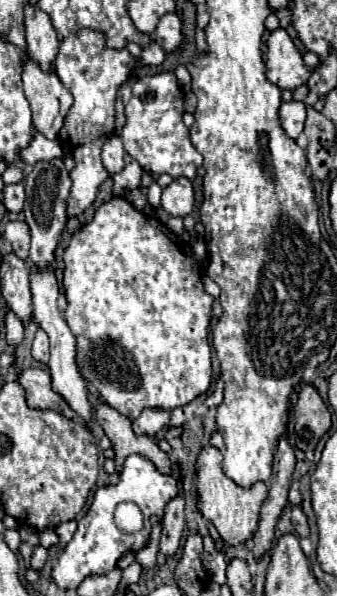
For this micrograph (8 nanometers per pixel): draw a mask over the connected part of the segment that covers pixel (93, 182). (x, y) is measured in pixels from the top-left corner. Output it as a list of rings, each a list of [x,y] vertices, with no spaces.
[[[79,28],[75,34],[61,40],[53,66],[65,88],[73,94],[73,106],[69,108],[63,128],[59,132],[59,142],[63,150],[75,160],[75,168],[69,174],[73,182],[67,198],[69,216],[79,216],[85,208],[89,208],[97,196],[99,184],[109,178],[109,172],[101,162],[101,148],[115,134],[117,92],[139,64],[139,58],[135,58],[125,48],[109,48],[107,36],[101,30]]]

